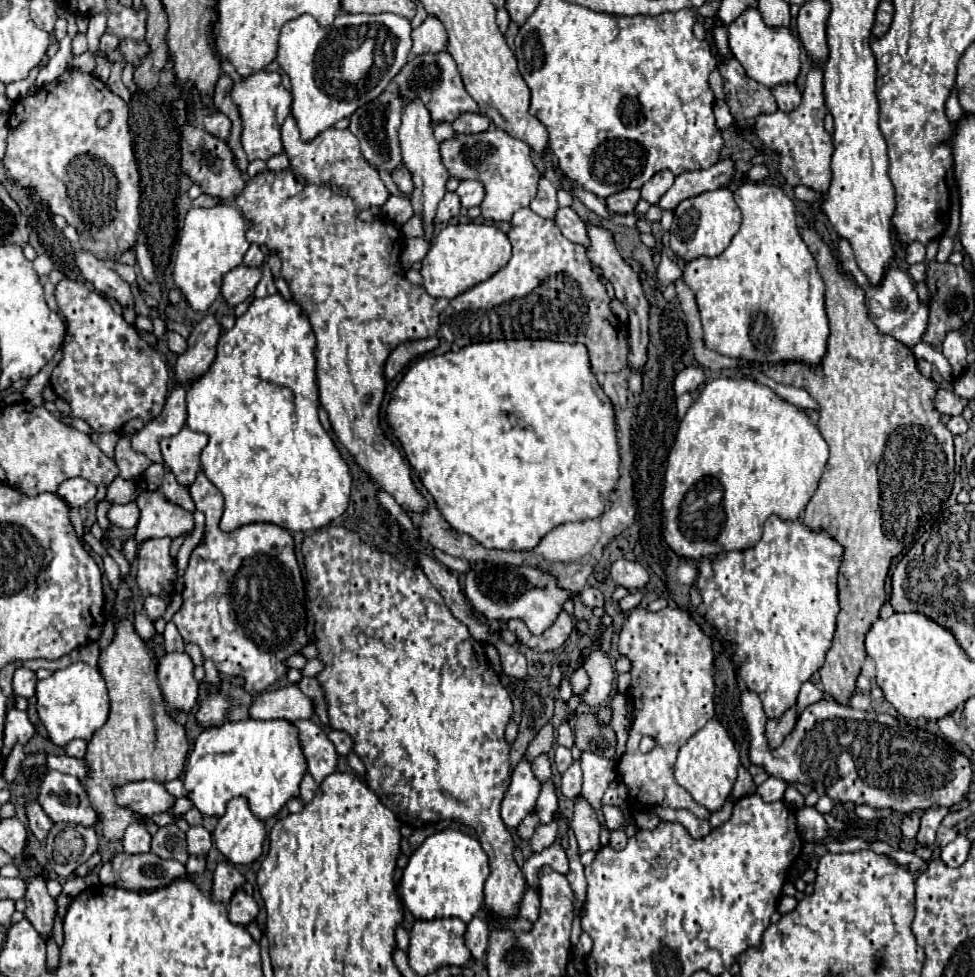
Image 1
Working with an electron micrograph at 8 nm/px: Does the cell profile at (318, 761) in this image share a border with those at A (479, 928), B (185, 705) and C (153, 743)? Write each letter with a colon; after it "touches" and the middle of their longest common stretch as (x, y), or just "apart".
A: apart
B: apart
C: apart

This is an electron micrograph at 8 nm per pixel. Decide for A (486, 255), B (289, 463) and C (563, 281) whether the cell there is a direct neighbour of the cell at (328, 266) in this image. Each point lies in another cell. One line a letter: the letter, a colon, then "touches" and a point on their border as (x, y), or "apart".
A: touches (428, 293)
B: touches (313, 348)
C: touches (439, 325)

